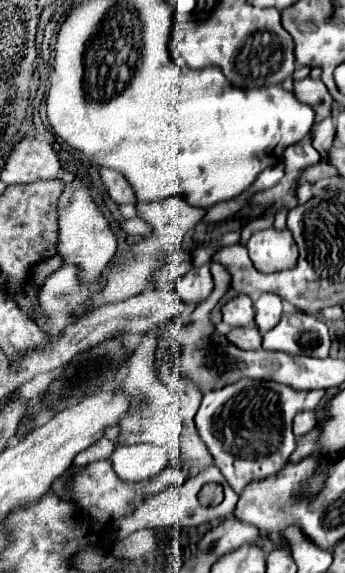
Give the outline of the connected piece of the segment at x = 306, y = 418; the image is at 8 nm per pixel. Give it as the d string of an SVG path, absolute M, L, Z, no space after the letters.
M312 410L298 412L298 414L296 414L296 420L294 420L294 436L304 436L304 434L308 434L308 430L312 430L316 422L318 422L318 420L316 420L316 412L312 412Z

